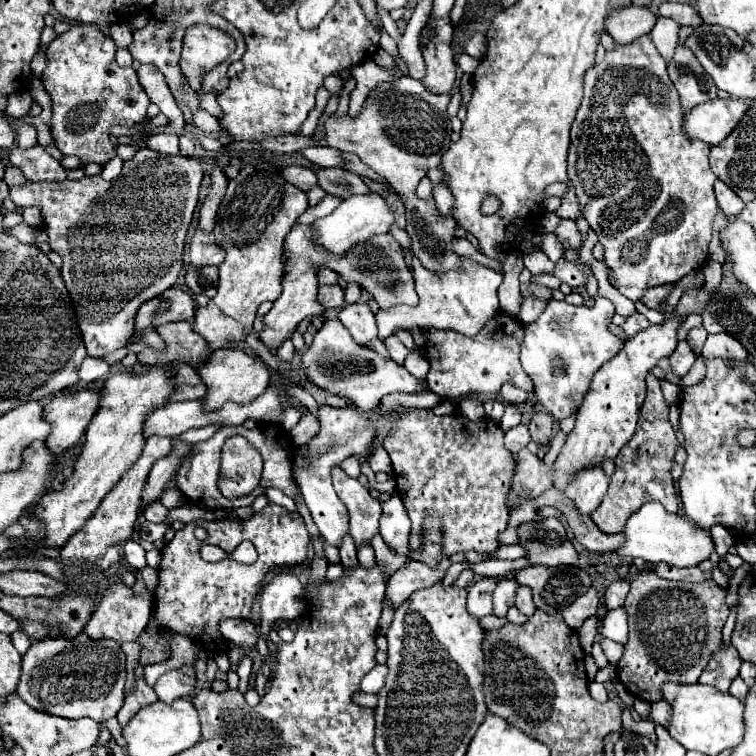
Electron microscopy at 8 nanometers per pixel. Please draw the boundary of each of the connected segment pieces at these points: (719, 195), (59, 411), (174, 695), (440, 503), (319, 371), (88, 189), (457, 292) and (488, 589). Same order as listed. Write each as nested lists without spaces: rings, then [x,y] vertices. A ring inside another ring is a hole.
[[[716,180],[714,184],[714,190],[716,190],[716,200],[718,200],[718,206],[724,210],[724,214],[728,218],[734,218],[742,212],[744,208],[744,202],[722,182],[722,180]]]
[[[78,390],[50,398],[42,410],[42,416],[52,426],[44,440],[46,448],[52,454],[62,454],[64,450],[76,446],[96,414],[98,402],[98,390]]]
[[[170,670],[166,674],[162,674],[154,686],[158,698],[166,704],[178,700],[178,698],[186,698],[194,692],[196,688],[196,678],[180,672],[180,670]]]
[[[406,410],[402,412],[390,426],[388,436],[384,438],[386,452],[392,458],[392,468],[394,468],[394,476],[398,482],[398,496],[402,498],[408,516],[412,520],[412,530],[410,530],[410,538],[408,538],[408,546],[410,550],[418,550],[420,544],[420,528],[422,528],[422,520],[426,516],[438,516],[444,522],[444,546],[448,548],[448,552],[444,552],[444,560],[440,562],[440,566],[428,568],[422,562],[410,560],[406,568],[400,568],[390,580],[388,580],[388,588],[386,594],[392,600],[394,608],[398,608],[412,592],[422,590],[422,588],[430,588],[434,582],[444,580],[444,574],[450,566],[450,556],[456,552],[480,552],[480,554],[490,554],[498,548],[498,534],[506,528],[508,524],[508,510],[506,510],[506,490],[510,488],[510,478],[514,474],[514,454],[510,450],[506,450],[504,446],[504,432],[500,428],[498,422],[494,420],[478,420],[472,422],[462,414],[450,414],[450,416],[436,416],[432,410]]]
[[[338,318],[326,320],[316,332],[312,346],[302,354],[302,370],[316,388],[350,400],[362,412],[370,412],[372,408],[376,408],[384,394],[424,390],[424,382],[416,380],[404,366],[398,366],[392,358],[380,356],[366,346],[356,344]]]
[[[140,148],[130,160],[124,162],[120,176],[112,182],[106,182],[102,176],[84,176],[78,182],[26,182],[24,186],[10,188],[10,198],[14,200],[14,204],[38,206],[42,210],[50,248],[58,252],[64,262],[62,278],[74,300],[78,326],[88,356],[102,358],[126,346],[126,342],[134,334],[134,316],[138,308],[146,300],[172,288],[178,280],[178,274],[182,270],[184,238],[198,202],[190,202],[190,198],[178,200],[176,194],[172,194],[172,200],[168,202],[156,202],[156,192],[166,190],[166,186],[168,190],[200,190],[202,176],[202,164],[194,158],[186,158],[180,154],[158,154],[154,150]]]
[[[418,258],[412,260],[414,264],[414,278],[416,278],[416,292],[420,296],[418,306],[397,305],[386,310],[378,310],[376,326],[378,326],[378,338],[384,342],[392,332],[404,328],[436,328],[436,330],[456,330],[464,336],[478,334],[486,322],[500,310],[496,290],[502,284],[502,274],[476,264],[470,258],[462,258],[464,268],[462,272],[446,272],[442,276],[434,272],[426,272]]]
[[[482,578],[468,588],[468,612],[472,616],[482,618],[494,610],[492,592],[498,582],[500,582],[500,578]]]

